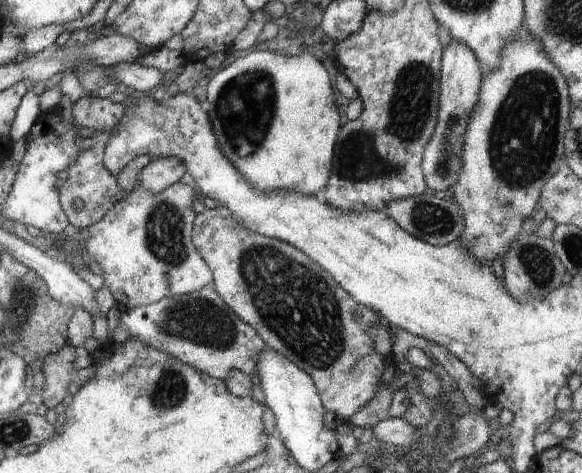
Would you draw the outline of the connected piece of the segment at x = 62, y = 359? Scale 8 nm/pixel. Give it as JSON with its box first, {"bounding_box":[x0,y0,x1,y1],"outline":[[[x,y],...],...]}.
{"bounding_box":[41,344,76,410],"outline":[[[67,344],[60,352],[49,354],[44,361],[44,388],[41,405],[53,410],[56,405],[68,401],[67,387],[74,380],[76,369],[73,368],[75,347]]]}

